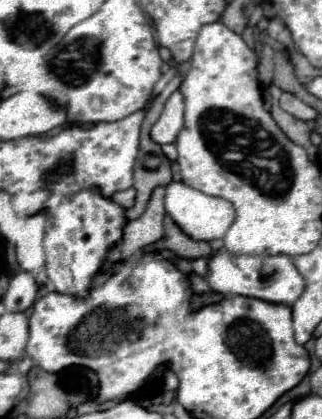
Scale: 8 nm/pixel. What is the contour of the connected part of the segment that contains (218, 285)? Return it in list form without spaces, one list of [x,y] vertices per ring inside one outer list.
[[[227,250],[215,252],[207,262],[207,282],[211,290],[219,294],[241,294],[249,298],[261,298],[267,302],[277,304],[293,304],[305,290],[305,278],[295,268],[291,256],[277,254],[277,256],[251,256],[241,254],[233,256]]]

